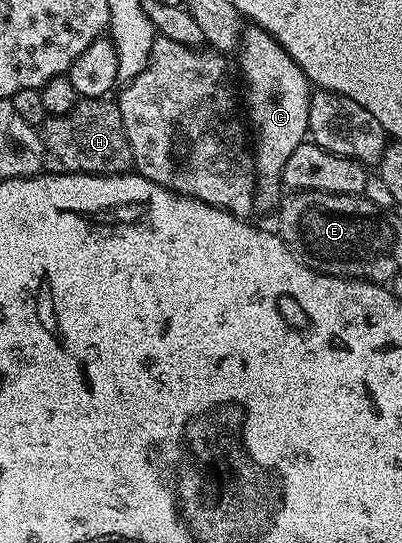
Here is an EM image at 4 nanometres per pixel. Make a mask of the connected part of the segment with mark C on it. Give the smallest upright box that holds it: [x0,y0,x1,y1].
[240,26,311,213]

